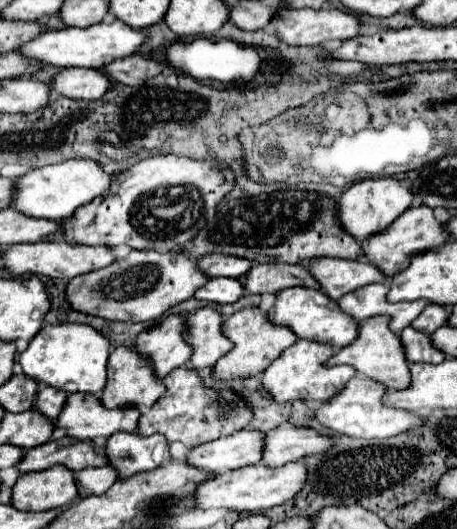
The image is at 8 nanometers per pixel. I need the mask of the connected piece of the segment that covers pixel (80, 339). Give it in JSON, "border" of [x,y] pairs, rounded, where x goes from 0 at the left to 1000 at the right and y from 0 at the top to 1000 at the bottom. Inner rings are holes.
{"border":[[[125,611],[98,614],[42,671],[42,690],[63,716],[112,728],[142,743],[217,747],[234,724],[230,690],[239,679],[239,645],[195,614]]]}

